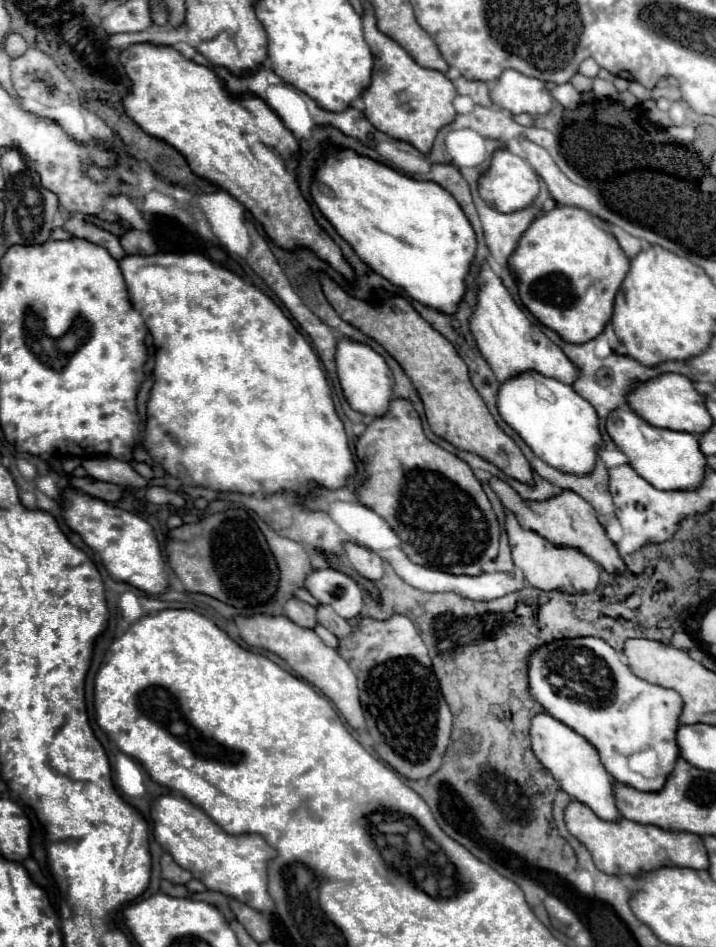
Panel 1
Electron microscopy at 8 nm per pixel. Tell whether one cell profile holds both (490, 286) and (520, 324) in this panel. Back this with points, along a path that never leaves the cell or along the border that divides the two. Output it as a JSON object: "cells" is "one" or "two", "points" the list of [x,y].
{"cells":"one","points":[[507,304]]}

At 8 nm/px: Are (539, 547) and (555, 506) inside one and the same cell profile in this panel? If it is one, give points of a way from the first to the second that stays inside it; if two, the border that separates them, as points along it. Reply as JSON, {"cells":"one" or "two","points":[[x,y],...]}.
{"cells":"two","points":[[511,511],[524,529],[536,531],[538,535],[545,537],[554,545],[577,547],[581,551]]}

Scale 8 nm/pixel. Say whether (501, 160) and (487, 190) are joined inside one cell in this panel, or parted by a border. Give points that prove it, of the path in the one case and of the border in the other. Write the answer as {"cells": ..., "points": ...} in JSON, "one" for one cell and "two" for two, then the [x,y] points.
{"cells":"one","points":[[492,175]]}

